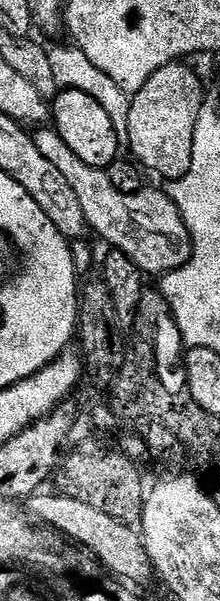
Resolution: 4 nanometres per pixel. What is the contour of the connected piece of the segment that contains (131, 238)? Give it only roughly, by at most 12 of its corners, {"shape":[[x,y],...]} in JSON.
{"shape":[[55,128],[38,149],[74,188],[87,227],[145,275],[182,268],[192,237],[163,189],[123,194]]}

